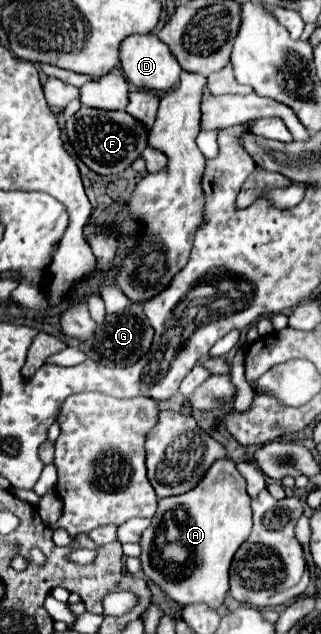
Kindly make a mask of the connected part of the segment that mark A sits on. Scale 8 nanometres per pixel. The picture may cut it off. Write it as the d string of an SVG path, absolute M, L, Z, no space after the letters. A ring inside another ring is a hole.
M230 458L216 460L188 494L160 498L152 524L140 536L142 570L174 602L206 602L218 608L228 594L228 568L234 552L252 532L252 510L244 478Z

